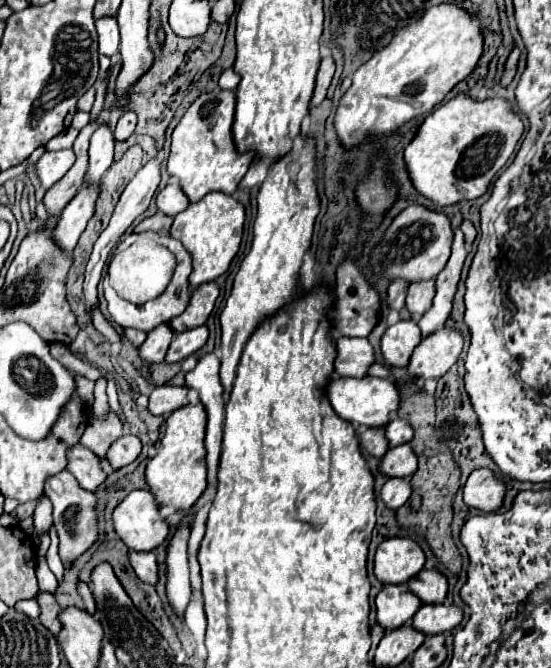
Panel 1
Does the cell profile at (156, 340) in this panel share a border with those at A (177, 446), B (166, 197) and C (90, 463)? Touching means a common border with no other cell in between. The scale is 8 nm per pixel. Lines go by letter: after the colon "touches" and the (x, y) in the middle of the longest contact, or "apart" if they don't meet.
A: apart
B: apart
C: apart

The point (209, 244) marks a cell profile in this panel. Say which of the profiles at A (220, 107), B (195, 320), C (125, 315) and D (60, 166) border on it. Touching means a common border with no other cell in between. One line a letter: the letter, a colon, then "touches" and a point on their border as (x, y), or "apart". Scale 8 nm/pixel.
A: touches (211, 192)
B: touches (203, 284)
C: touches (188, 254)
D: apart

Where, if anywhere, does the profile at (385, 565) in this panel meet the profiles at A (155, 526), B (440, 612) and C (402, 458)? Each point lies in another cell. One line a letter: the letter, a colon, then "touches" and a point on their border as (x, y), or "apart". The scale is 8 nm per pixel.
A: apart
B: apart
C: apart

